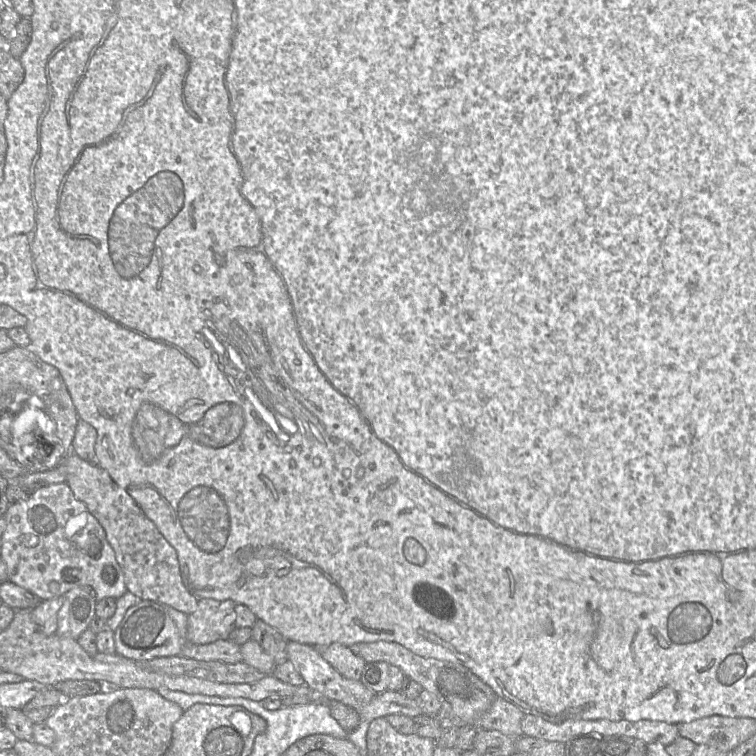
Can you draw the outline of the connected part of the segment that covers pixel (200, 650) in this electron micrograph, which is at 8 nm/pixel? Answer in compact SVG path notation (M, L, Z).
M220 639L207 644L185 642L180 655L202 661L222 661L237 663L242 661L241 645L229 639Z

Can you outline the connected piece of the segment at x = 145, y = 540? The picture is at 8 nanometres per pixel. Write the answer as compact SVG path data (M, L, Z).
M70 452L62 461L66 483L74 496L82 501L105 530L107 540L122 568L127 590L139 599L169 605L189 615L195 611L198 599L183 583L177 552L145 515L135 500L110 477L108 472Z

